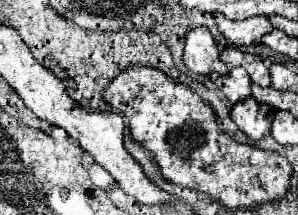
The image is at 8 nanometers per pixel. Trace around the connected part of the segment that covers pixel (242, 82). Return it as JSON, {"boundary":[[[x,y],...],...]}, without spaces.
{"boundary":[[[232,68],[226,76],[212,72],[210,80],[226,94],[232,104],[250,96],[250,76],[242,68]]]}

